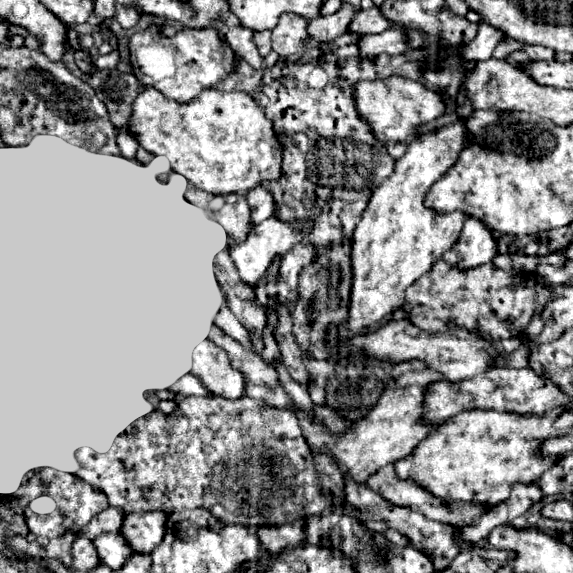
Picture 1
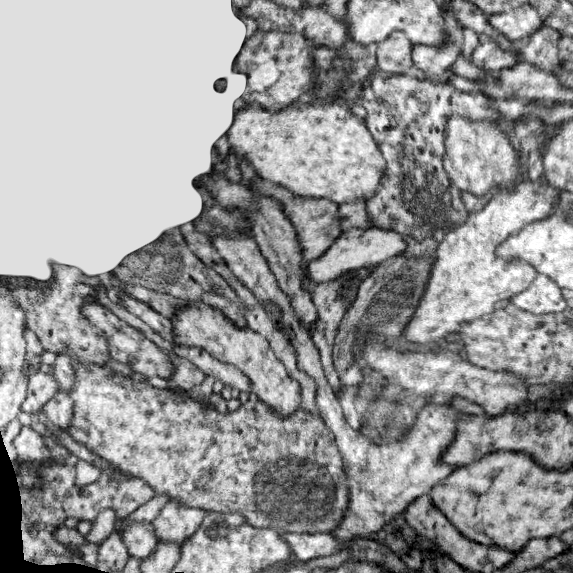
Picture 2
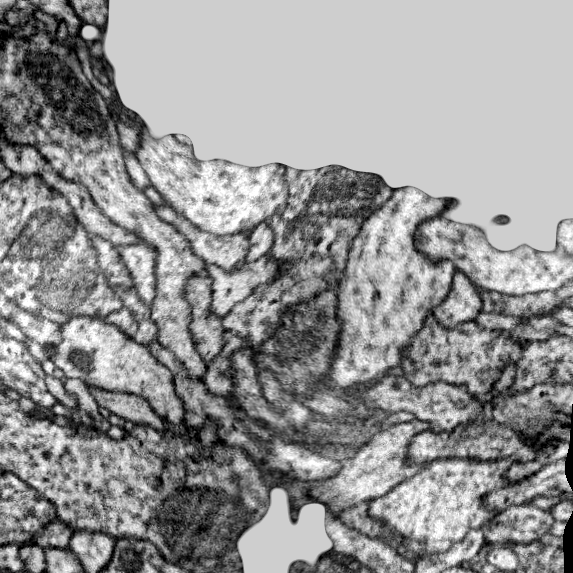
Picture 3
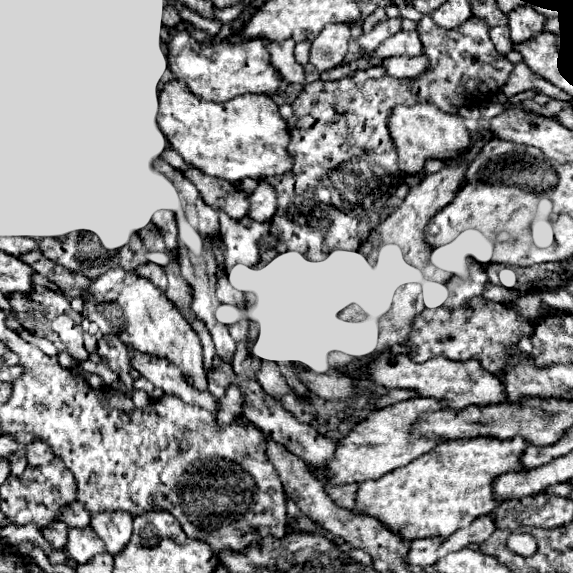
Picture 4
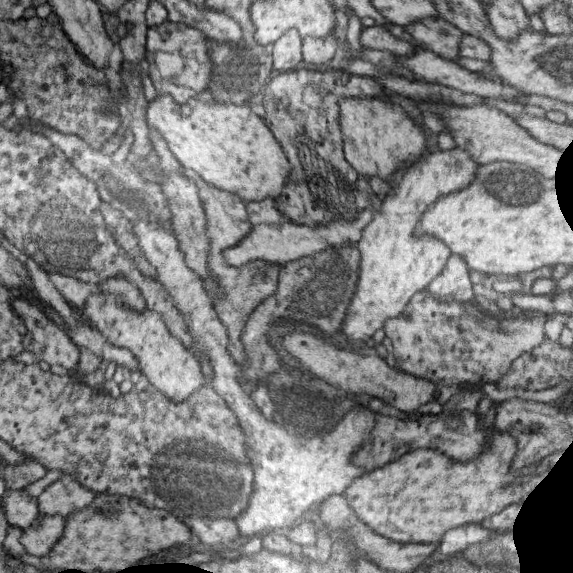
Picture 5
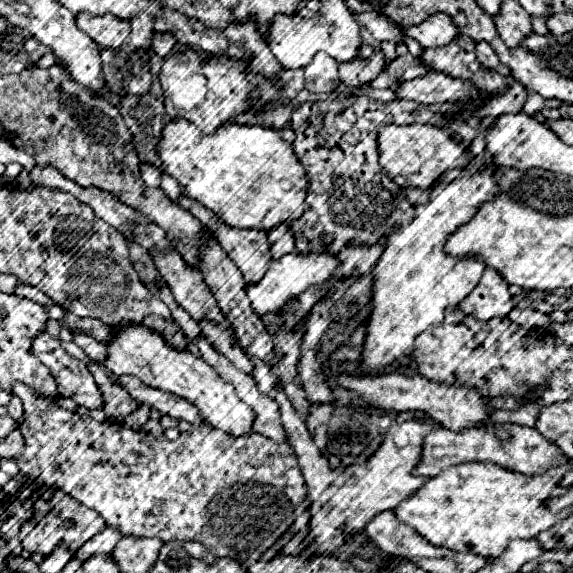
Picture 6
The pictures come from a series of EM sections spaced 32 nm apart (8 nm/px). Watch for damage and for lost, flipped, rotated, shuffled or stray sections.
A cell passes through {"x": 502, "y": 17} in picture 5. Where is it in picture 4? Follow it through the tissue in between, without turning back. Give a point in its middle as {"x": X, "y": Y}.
{"x": 527, "y": 22}

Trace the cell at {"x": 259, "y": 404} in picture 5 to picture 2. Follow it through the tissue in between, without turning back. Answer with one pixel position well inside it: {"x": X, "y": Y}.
{"x": 348, "y": 403}

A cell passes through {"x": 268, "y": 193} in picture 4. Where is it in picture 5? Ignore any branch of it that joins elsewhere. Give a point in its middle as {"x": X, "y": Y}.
{"x": 266, "y": 212}

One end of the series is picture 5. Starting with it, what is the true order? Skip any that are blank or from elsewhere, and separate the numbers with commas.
5, 2, 6, 1, 3, 4

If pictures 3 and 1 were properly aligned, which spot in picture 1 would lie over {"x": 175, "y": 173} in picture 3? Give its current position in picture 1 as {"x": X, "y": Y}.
{"x": 160, "y": 128}

